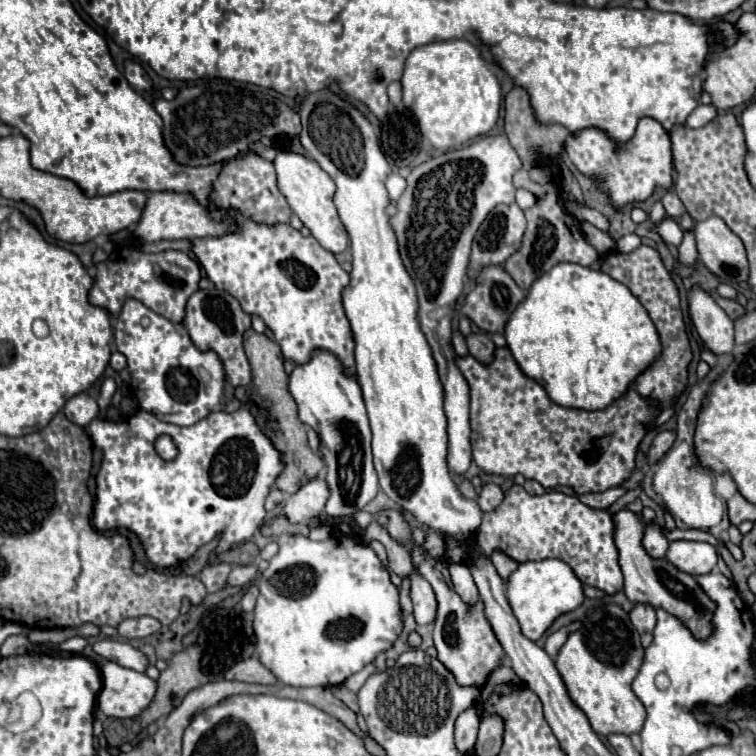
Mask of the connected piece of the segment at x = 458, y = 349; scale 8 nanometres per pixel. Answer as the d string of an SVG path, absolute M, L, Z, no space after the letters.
M453 331L452 344L457 356L464 357L469 353L465 338L459 331Z

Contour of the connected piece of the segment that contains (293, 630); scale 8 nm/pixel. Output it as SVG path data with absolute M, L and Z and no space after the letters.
M280 535L278 537L278 545L280 551L278 555L274 555L270 559L268 569L260 575L260 595L256 601L256 609L254 609L254 635L256 635L256 653L258 659L262 661L262 665L266 665L276 677L278 681L282 681L284 685L292 685L292 687L332 687L332 685L340 685L344 683L352 673L360 671L364 665L372 663L374 657L382 651L386 651L388 647L392 647L392 643L396 641L396 637L402 631L402 623L404 623L404 613L400 611L398 605L398 589L392 585L390 575L386 569L382 569L380 559L376 557L376 553L372 551L372 547L364 547L360 541L356 541L354 537L348 535L340 535L340 537L332 537L328 541L312 541L308 537L302 535Z

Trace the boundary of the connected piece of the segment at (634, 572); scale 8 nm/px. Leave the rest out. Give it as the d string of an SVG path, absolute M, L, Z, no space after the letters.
M622 509L614 515L614 539L620 551L620 567L624 573L624 593L632 603L644 603L654 609L664 609L670 615L678 617L696 639L708 639L714 633L712 617L716 611L716 603L704 593L704 589L696 583L692 575L678 571L666 559L652 559L642 547L642 531L644 525L640 523L638 515Z

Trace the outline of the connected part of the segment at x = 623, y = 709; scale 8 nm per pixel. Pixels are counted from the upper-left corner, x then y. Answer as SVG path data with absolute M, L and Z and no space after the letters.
M606 603L586 615L584 625L572 631L556 655L556 669L564 679L570 699L588 717L598 735L610 733L640 733L646 709L632 691L632 681L642 665L644 649L640 635L630 623L628 613L616 605Z

